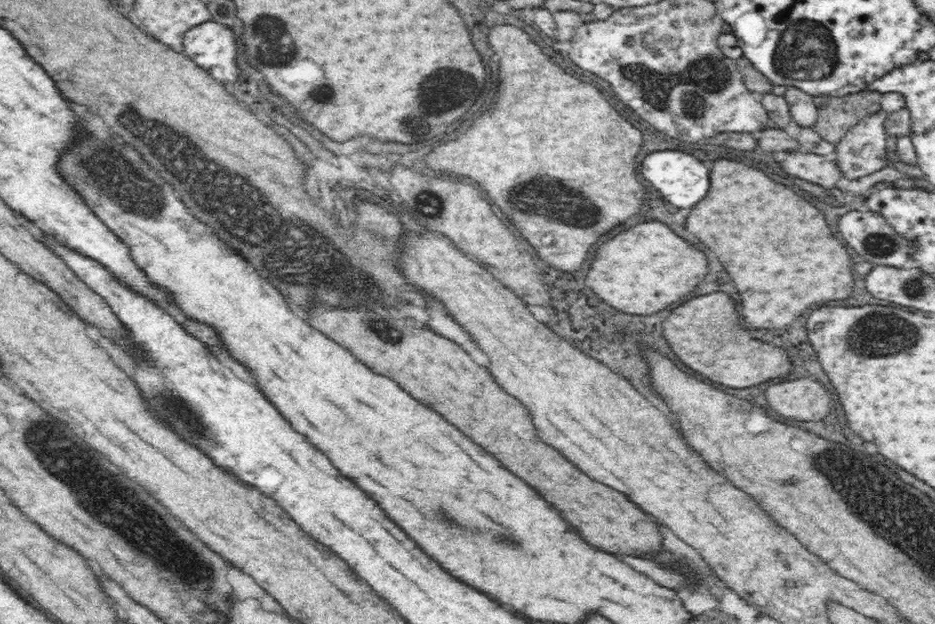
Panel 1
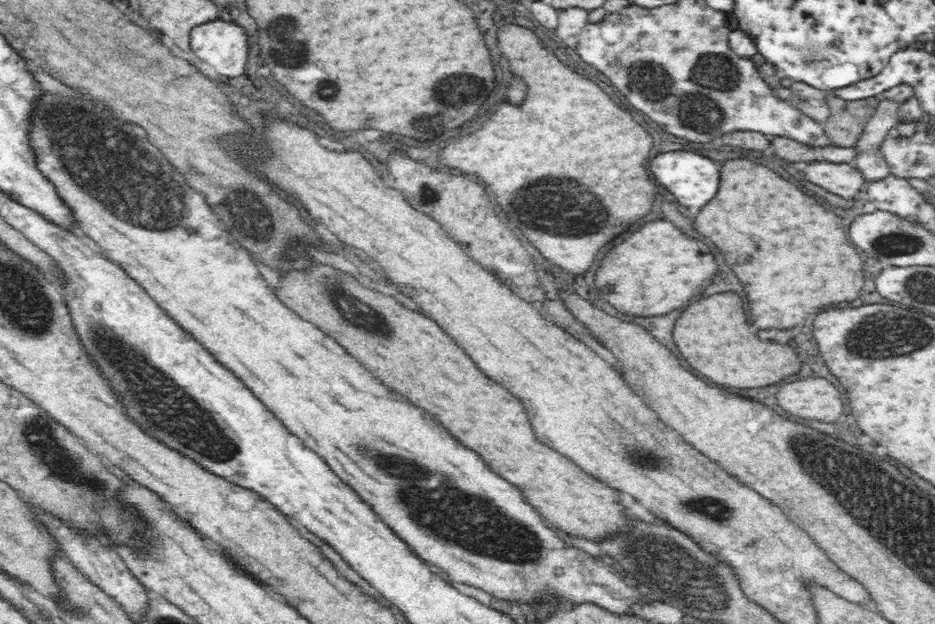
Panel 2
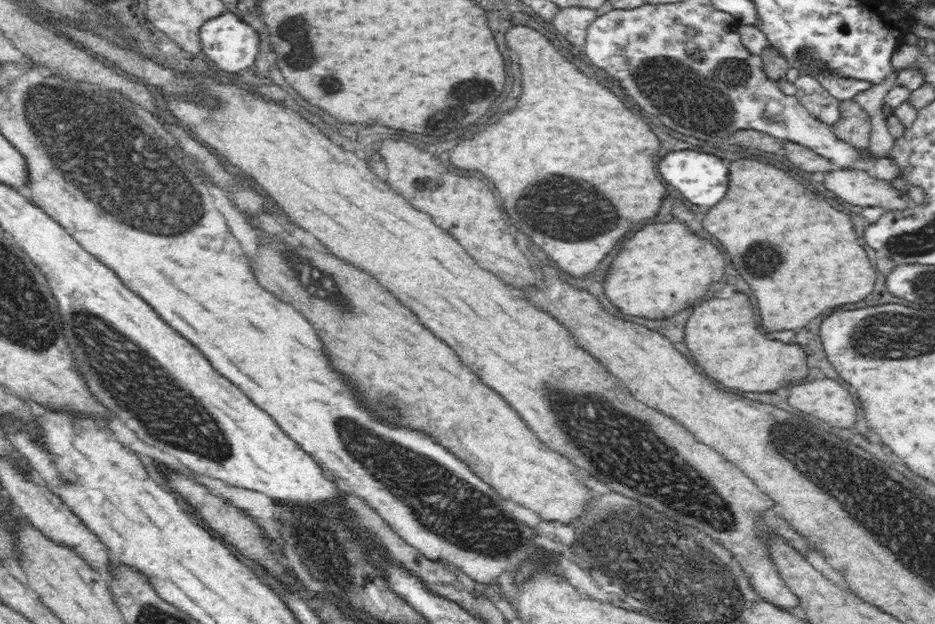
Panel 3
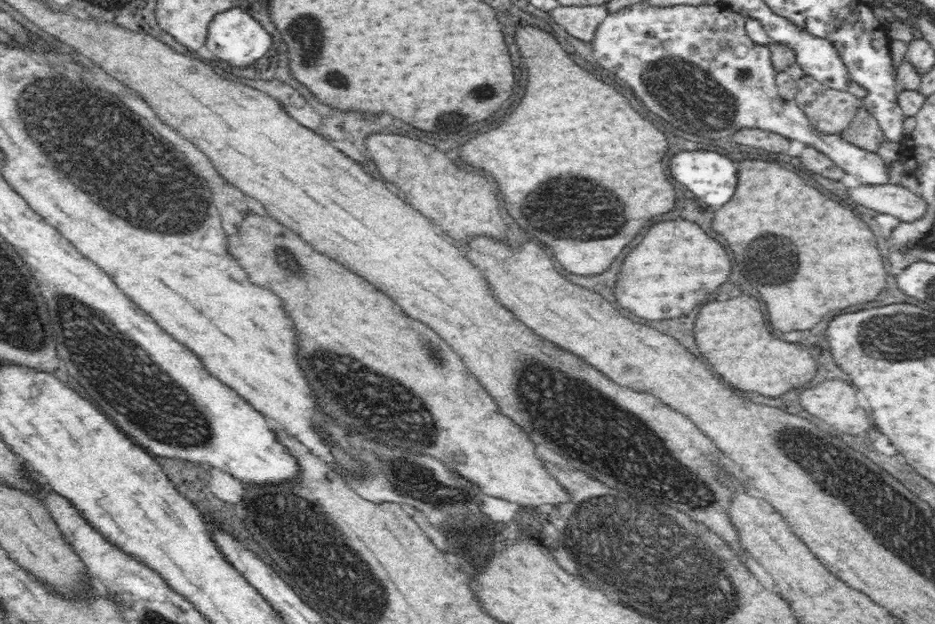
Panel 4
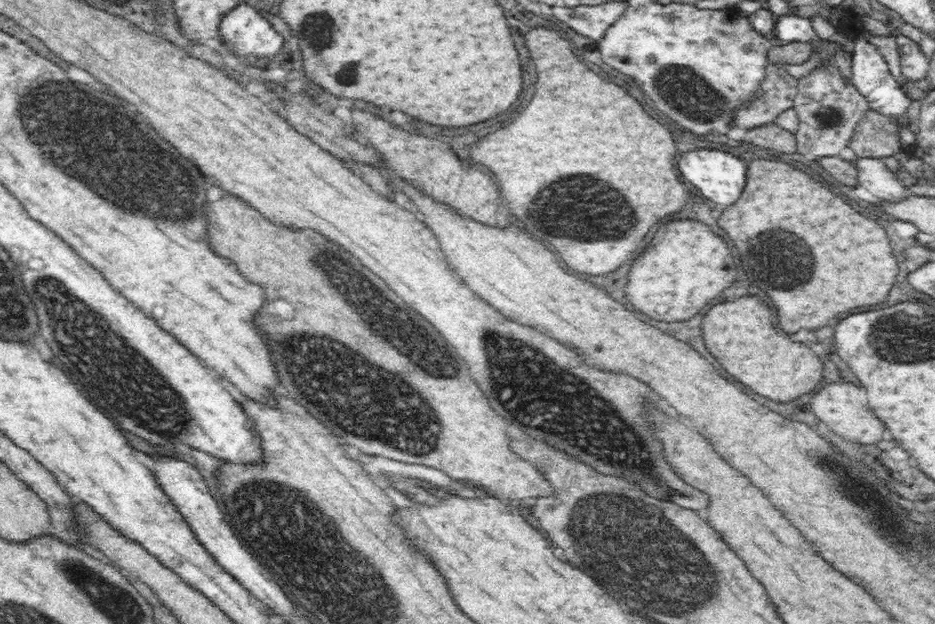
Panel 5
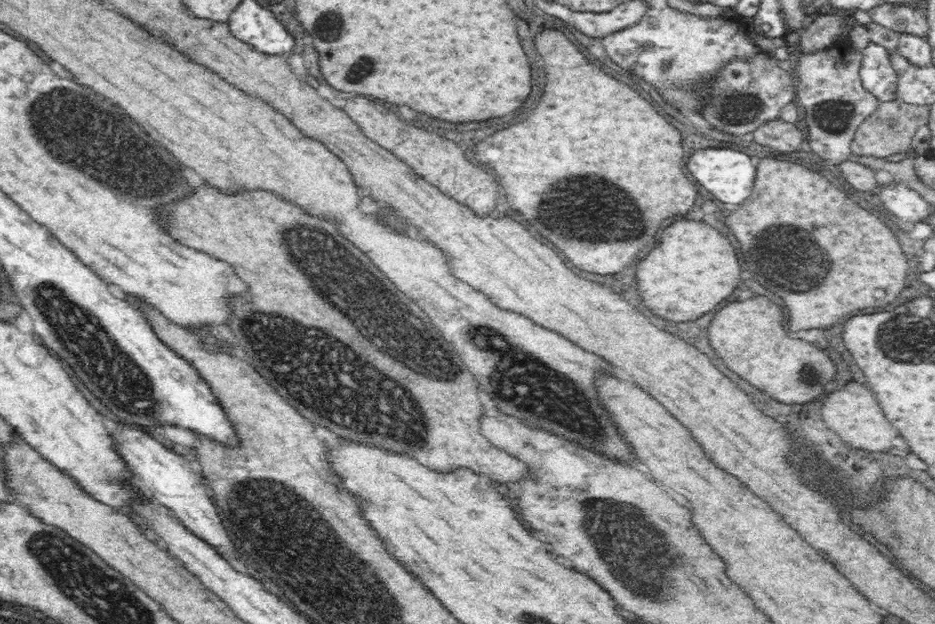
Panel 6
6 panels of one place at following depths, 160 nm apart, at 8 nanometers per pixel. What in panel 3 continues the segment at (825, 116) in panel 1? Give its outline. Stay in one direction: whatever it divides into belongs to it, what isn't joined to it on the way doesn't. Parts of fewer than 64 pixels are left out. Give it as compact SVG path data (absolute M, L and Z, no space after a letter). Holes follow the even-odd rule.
M853 99L841 104L840 120L832 125L832 130L842 140L848 141L861 149L869 149L870 136L873 132L871 116Z

